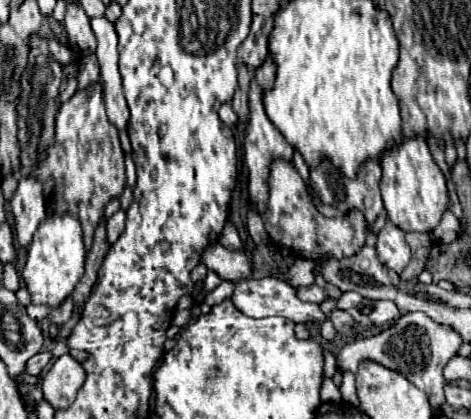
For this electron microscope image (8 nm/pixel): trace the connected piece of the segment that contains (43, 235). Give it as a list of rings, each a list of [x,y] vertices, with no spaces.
[[[47,215],[47,219],[39,225],[33,243],[27,253],[27,263],[21,273],[25,287],[31,295],[33,305],[49,305],[51,309],[59,307],[75,289],[77,281],[83,275],[85,265],[85,245],[81,223],[71,215]]]

